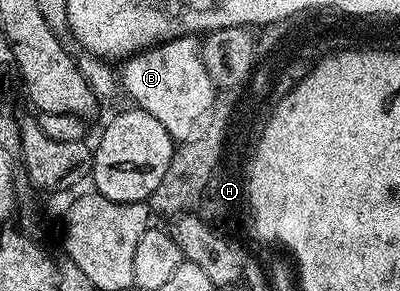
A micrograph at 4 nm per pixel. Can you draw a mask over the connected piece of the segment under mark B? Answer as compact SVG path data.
M180 38L146 47L127 56L122 61L123 72L121 68L122 91L124 88L138 107L153 114L153 118L169 130L171 139L179 144L201 138L201 116L207 108L212 108L211 90L215 87L209 78L209 70L205 70L200 45L191 42L190 39Z

